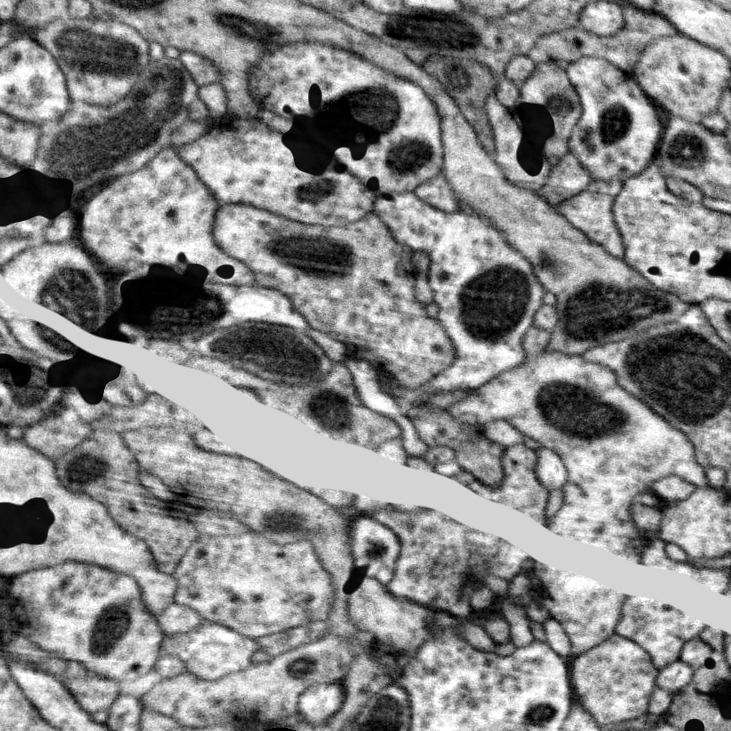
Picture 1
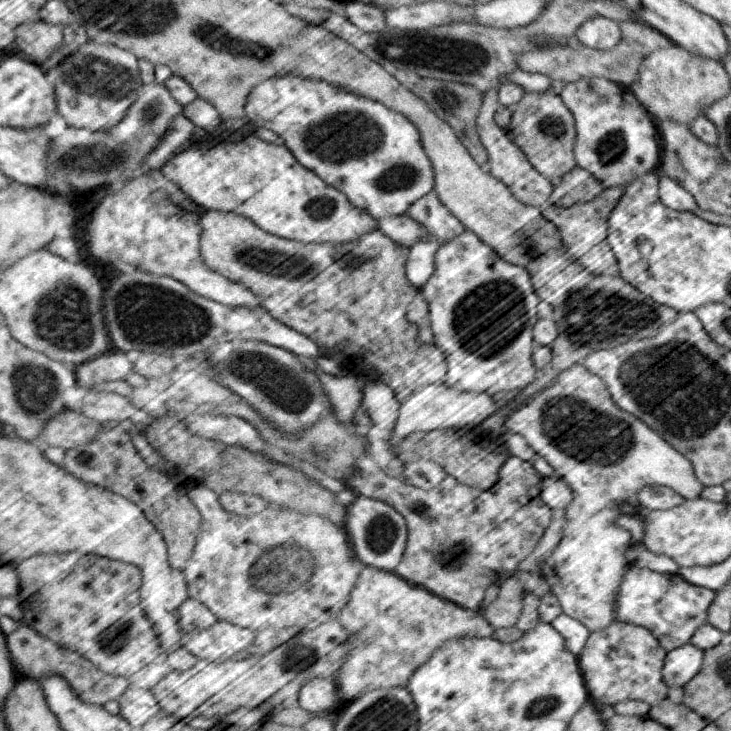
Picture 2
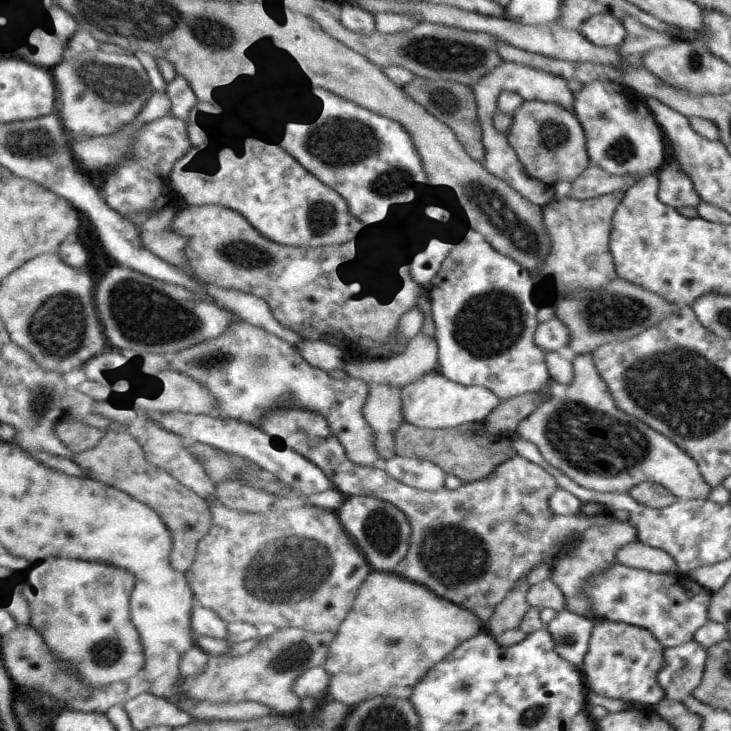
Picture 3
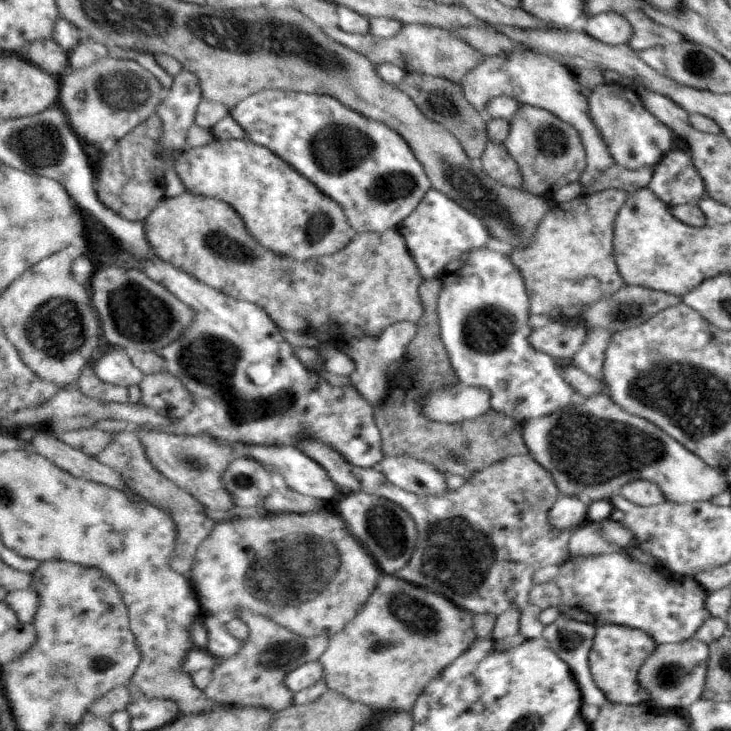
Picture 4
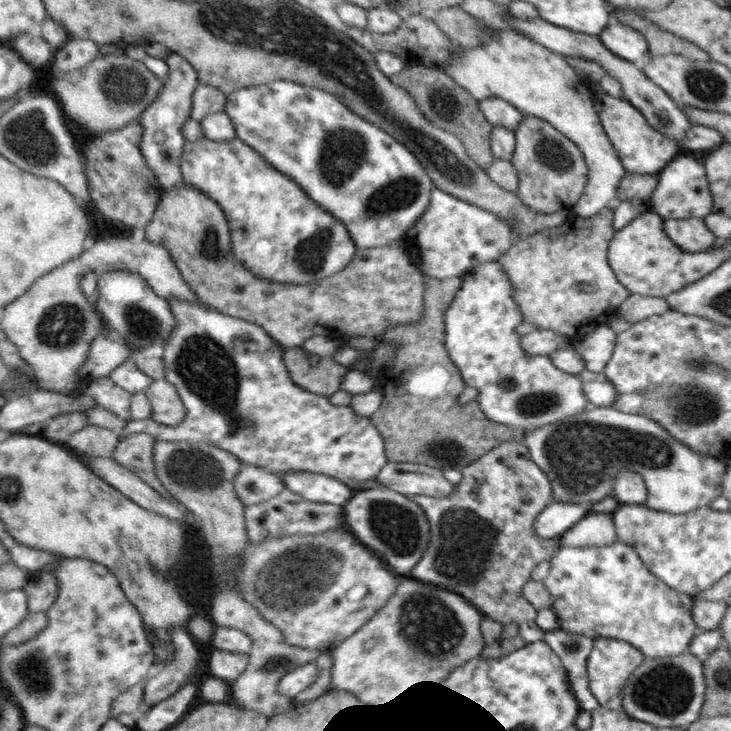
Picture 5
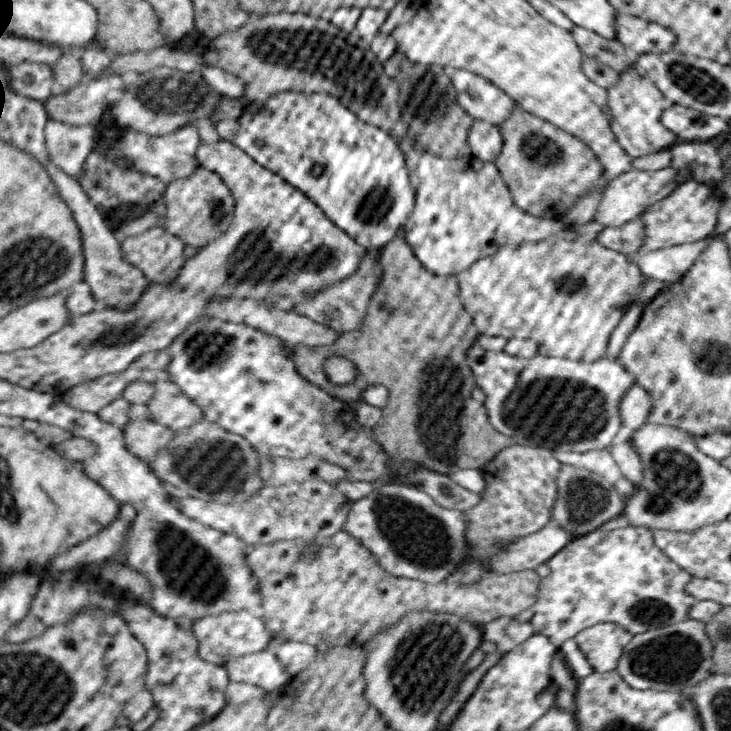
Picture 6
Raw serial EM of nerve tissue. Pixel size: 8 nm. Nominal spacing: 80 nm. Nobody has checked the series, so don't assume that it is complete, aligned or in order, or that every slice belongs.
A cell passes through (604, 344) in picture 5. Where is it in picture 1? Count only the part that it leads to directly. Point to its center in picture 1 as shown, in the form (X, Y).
(611, 445)

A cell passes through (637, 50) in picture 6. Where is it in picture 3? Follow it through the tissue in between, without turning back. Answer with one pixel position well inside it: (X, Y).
(602, 30)

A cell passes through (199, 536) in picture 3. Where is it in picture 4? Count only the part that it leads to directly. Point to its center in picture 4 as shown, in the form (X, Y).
(126, 454)

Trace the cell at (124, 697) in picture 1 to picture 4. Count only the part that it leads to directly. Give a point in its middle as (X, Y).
(146, 716)

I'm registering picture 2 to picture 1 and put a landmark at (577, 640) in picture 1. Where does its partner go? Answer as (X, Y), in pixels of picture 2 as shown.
(584, 626)

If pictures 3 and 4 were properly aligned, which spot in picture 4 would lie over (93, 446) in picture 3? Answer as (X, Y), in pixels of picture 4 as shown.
(93, 446)

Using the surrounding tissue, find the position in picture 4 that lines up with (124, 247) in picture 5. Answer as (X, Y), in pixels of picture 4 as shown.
(121, 241)

